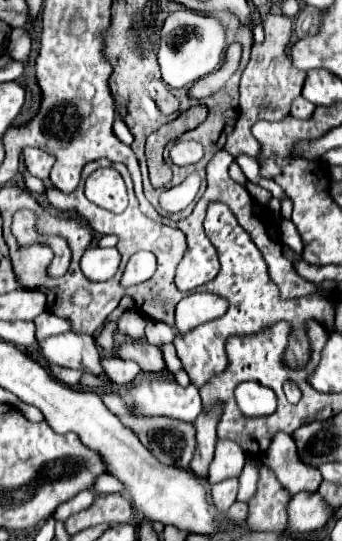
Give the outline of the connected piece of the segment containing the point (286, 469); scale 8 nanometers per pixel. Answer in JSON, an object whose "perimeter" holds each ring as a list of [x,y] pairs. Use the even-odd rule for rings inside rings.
{"perimeter":[[[286,433],[274,435],[264,461],[292,495],[300,491],[316,491],[322,483],[320,471],[316,467],[306,467],[306,463],[298,459],[296,443]]]}

